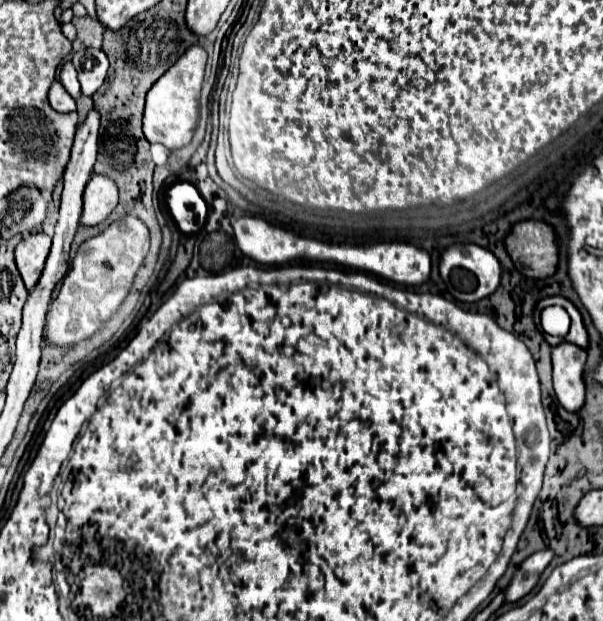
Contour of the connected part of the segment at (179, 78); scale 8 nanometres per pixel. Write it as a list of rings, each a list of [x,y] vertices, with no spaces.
[[[192,47],[172,69],[168,69],[148,91],[146,109],[144,109],[144,135],[150,143],[160,143],[166,149],[174,151],[192,141],[198,115],[200,115],[200,89],[204,79],[206,51],[202,47]]]

